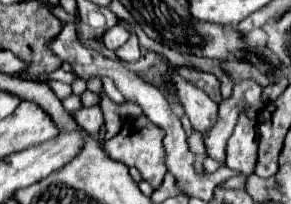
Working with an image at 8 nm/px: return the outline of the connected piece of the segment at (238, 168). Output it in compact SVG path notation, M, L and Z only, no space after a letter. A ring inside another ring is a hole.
M241 114L237 126L235 126L235 132L233 136L229 138L227 142L227 166L235 172L241 172L245 176L253 174L253 166L257 166L257 152L258 152L258 142L257 142L257 126L253 120L249 120L245 114Z

